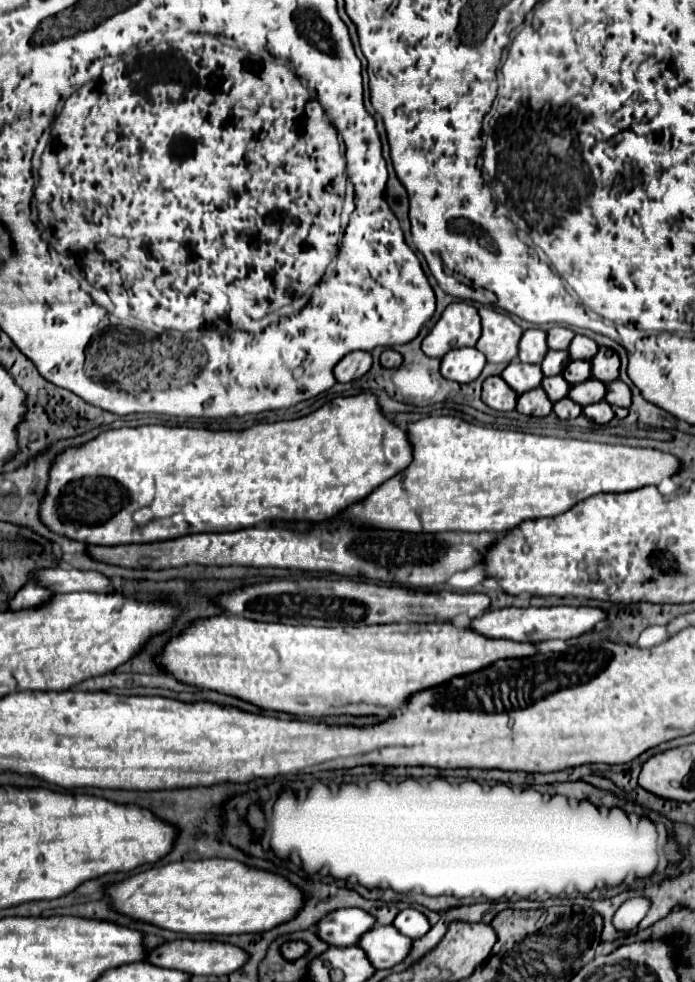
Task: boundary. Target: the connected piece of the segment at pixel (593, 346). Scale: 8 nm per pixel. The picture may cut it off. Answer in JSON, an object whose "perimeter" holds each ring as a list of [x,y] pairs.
{"perimeter":[[[580,334],[574,336],[572,346],[568,348],[572,360],[592,360],[594,354],[596,354],[596,350],[598,350],[598,344],[592,338],[580,336]]]}

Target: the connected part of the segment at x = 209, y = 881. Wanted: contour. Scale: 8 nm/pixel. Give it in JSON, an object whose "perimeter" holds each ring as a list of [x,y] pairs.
{"perimeter":[[[224,858],[172,862],[150,868],[110,886],[108,894],[114,908],[130,918],[174,932],[214,936],[272,930],[296,918],[306,904],[306,892],[286,876]]]}

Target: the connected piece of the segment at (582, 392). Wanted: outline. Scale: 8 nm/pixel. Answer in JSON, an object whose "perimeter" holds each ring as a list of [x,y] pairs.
{"perimeter":[[[590,378],[588,382],[580,382],[580,386],[572,386],[570,388],[570,398],[574,402],[578,402],[580,406],[588,406],[588,404],[594,404],[594,402],[600,402],[606,394],[606,386],[596,380],[596,378]]]}

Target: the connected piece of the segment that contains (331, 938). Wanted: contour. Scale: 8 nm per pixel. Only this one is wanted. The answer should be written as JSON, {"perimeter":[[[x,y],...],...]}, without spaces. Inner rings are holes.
{"perimeter":[[[344,908],[328,914],[318,922],[318,936],[330,946],[352,946],[364,932],[372,930],[376,918],[362,908]]]}

